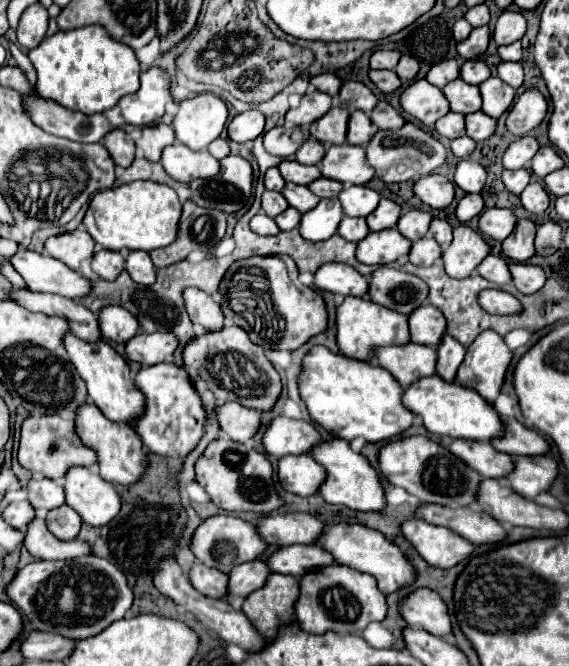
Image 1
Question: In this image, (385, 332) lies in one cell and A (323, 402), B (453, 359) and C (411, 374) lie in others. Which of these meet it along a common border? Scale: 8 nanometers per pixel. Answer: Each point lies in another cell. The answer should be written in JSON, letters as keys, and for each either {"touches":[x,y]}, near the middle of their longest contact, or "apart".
{"A":{"touches":[353,358]},"B":"apart","C":{"touches":[388,345]}}

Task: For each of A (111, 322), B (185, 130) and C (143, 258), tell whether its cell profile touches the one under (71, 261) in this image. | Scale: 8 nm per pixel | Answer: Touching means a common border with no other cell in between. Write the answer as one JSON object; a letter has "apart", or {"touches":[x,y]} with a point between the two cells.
{"A":"apart","B":"apart","C":"apart"}

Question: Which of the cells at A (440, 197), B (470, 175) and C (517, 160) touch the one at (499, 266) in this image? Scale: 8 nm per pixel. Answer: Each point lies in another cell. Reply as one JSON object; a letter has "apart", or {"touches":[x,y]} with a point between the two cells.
{"A":"apart","B":"apart","C":"apart"}

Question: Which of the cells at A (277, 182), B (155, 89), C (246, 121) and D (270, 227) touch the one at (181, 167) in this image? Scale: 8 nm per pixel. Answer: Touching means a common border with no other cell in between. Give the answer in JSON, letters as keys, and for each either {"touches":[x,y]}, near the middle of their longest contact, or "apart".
{"A":"apart","B":"apart","C":"apart","D":"apart"}

